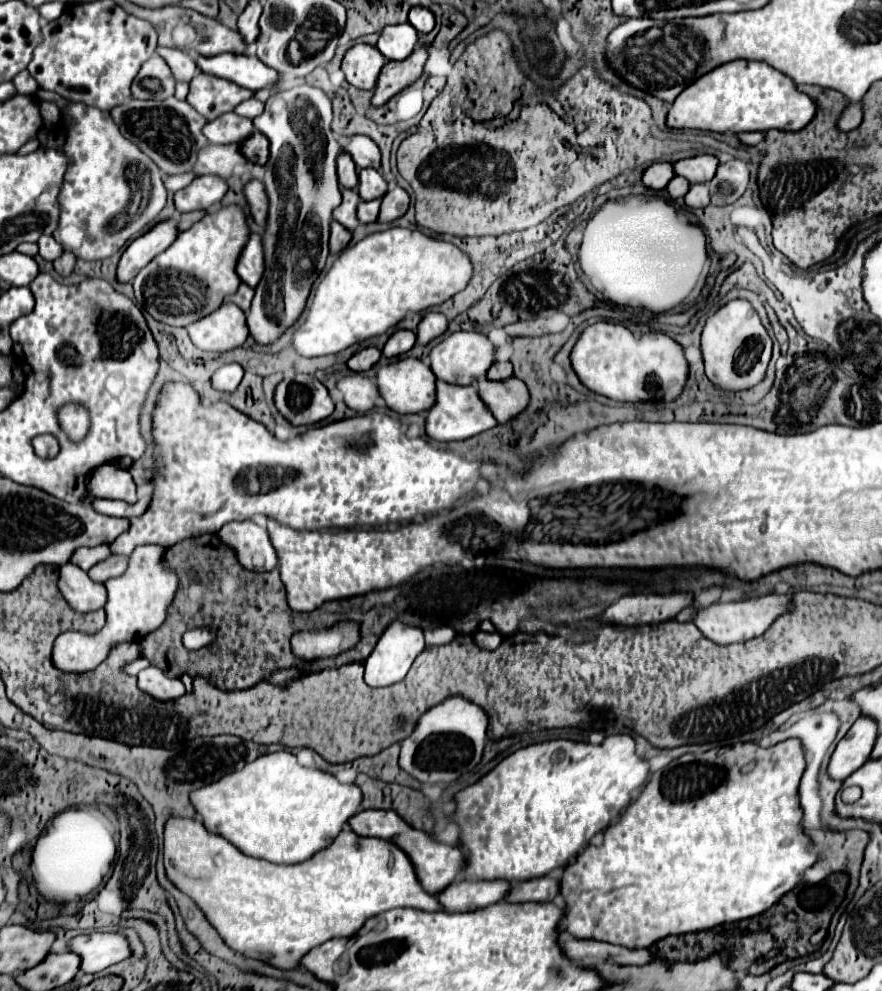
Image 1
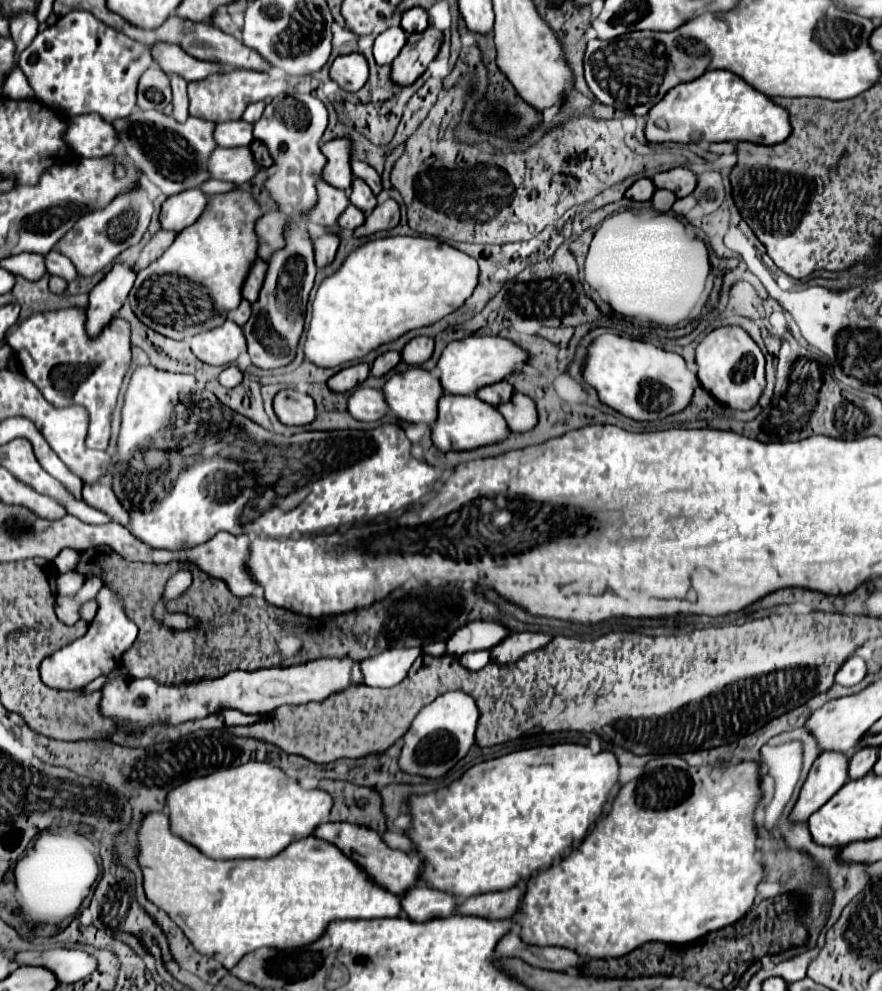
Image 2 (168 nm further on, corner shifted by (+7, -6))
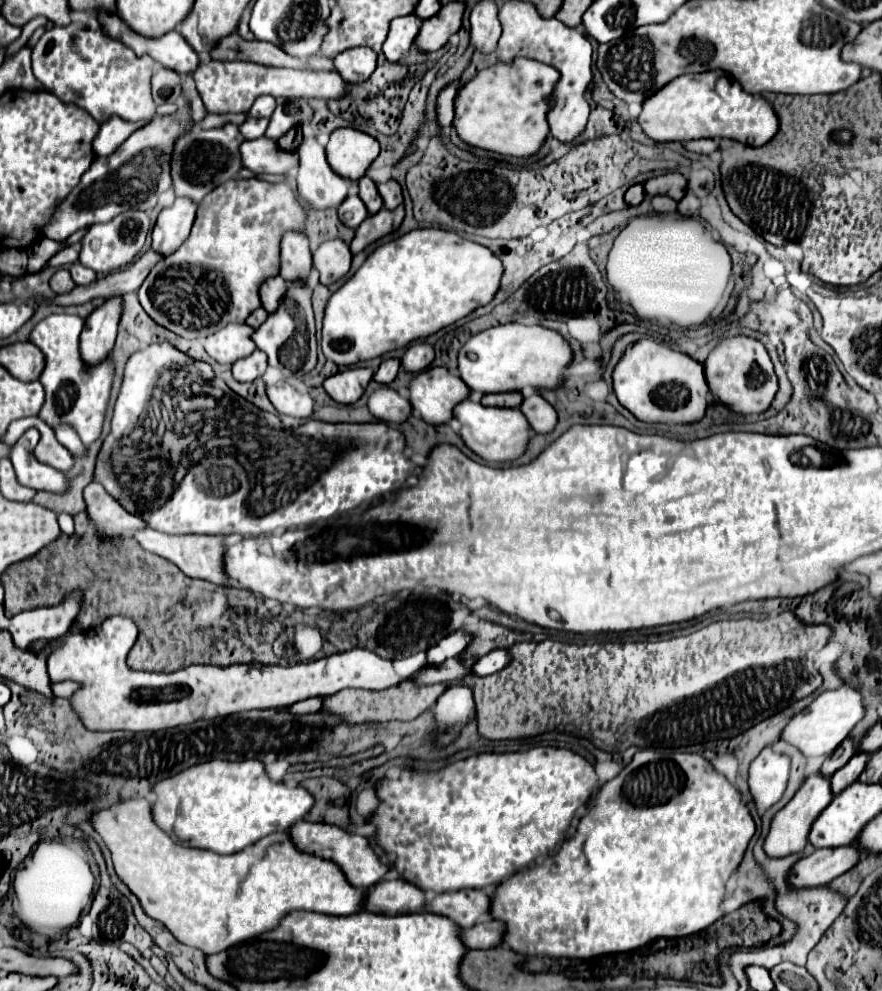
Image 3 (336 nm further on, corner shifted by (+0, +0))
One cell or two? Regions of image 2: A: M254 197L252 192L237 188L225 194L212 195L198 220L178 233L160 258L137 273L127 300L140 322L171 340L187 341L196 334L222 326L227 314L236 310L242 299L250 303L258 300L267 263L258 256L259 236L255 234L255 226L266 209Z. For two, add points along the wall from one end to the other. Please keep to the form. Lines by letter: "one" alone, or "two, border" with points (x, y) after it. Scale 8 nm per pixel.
A: two, border (259, 257), (250, 265), (242, 281), (241, 295), (243, 298)

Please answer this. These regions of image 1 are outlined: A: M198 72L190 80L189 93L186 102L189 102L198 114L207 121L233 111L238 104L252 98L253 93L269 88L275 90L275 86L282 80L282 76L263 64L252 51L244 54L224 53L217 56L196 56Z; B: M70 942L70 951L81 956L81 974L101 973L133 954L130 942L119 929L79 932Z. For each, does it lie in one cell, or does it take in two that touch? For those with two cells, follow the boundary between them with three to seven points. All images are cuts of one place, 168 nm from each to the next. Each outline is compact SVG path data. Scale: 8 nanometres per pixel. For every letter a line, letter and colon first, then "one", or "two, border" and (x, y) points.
A: two, border (199, 70), (229, 79), (253, 92)
B: one

